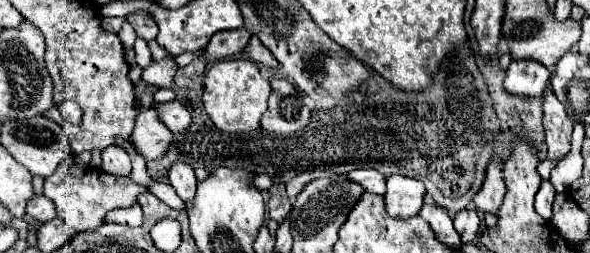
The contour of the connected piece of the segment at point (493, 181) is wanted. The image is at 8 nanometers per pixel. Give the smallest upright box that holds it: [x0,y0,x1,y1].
[473,159,505,213]

